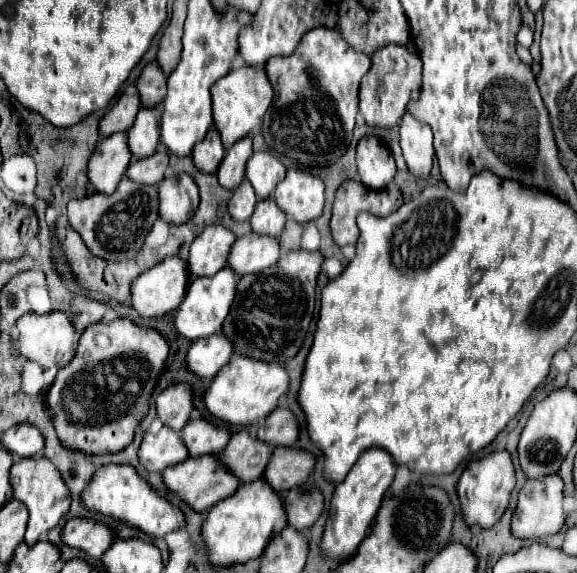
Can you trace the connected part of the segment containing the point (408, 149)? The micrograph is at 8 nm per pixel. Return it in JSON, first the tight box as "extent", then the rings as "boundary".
{"extent":[400,113,434,177],"boundary":[[[406,113],[400,121],[400,147],[408,171],[414,177],[428,177],[434,159],[430,127]]]}

